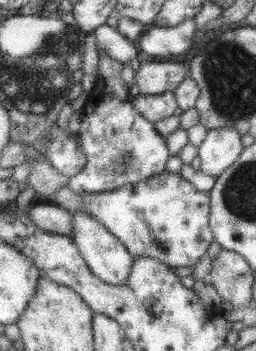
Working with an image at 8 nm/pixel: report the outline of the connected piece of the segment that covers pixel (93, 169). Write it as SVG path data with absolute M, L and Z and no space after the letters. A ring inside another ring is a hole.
M104 51L99 53L98 78L94 84L94 90L89 93L80 115L80 129L78 135L82 144L84 154L88 155L88 165L80 175L69 178L69 188L74 193L106 193L112 190L124 188L124 186L146 182L158 174L164 174L167 170L168 162L172 158L172 151L168 149L168 143L154 128L154 122L150 122L137 108L134 108L134 102L128 95L128 88L121 72L125 67L123 63L112 58ZM104 86L111 91L106 96L100 96L100 89Z

